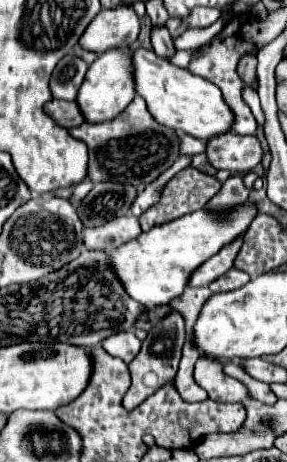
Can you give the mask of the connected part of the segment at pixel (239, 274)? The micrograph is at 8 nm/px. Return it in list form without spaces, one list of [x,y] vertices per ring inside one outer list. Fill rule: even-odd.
[[[230,269],[228,273],[224,273],[222,277],[218,277],[218,281],[210,283],[210,291],[212,293],[224,293],[224,291],[234,291],[238,287],[244,287],[250,281],[250,277],[244,271],[238,269]]]

